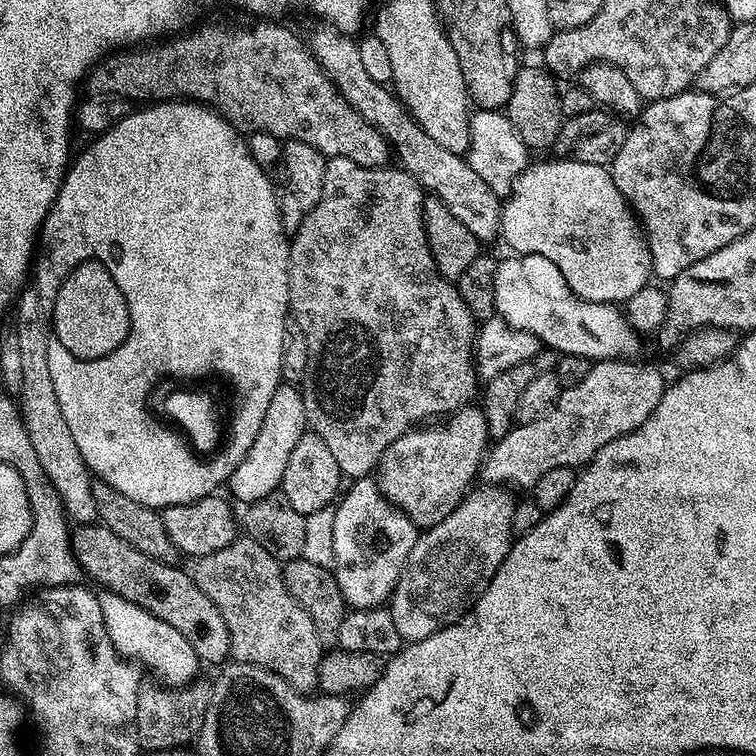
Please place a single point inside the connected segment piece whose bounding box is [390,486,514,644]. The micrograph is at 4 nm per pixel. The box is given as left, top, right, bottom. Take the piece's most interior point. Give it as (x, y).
(452, 563)

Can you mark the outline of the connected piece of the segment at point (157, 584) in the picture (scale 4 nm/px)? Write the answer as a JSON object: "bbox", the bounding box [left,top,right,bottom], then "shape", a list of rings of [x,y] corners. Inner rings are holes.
{"bbox":[71,523,230,666],"shape":[[[103,523],[82,524],[71,529],[72,552],[76,556],[79,567],[94,580],[101,580],[103,587],[109,592],[118,594],[138,606],[142,606],[154,618],[162,618],[162,622],[174,626],[190,646],[200,655],[205,665],[220,666],[229,659],[230,630],[226,630],[226,622],[210,602],[206,594],[196,585],[195,579],[188,576],[180,566],[163,564],[160,560],[150,558],[150,554],[142,554],[130,542],[122,542],[118,534],[114,534]]]}

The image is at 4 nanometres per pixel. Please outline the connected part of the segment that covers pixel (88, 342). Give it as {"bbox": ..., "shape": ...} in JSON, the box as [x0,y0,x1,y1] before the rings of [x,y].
{"bbox":[48,255,134,361],"shape":[[[86,255],[74,258],[74,267],[63,273],[59,283],[55,285],[54,303],[48,307],[53,337],[83,361],[115,356],[134,331],[133,307],[108,260]]]}

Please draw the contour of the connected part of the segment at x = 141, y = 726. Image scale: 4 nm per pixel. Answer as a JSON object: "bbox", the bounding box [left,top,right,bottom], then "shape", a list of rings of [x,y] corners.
{"bbox":[136,682,209,753],"shape":[[[193,682],[179,690],[169,690],[159,683],[151,683],[145,683],[138,693],[136,729],[140,735],[141,745],[153,753],[167,748],[183,749],[184,744],[191,745],[204,725],[208,709],[209,685]]]}

